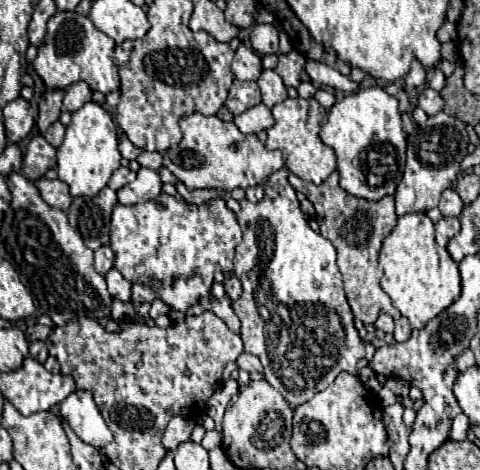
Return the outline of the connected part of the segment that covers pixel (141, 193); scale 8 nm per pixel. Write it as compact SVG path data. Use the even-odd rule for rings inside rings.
M141 168L137 172L137 178L131 184L125 184L121 190L117 190L117 200L119 204L125 204L125 206L153 200L155 196L161 194L161 184L163 182L155 170Z

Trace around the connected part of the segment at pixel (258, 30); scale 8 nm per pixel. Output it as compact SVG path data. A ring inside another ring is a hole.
M255 24L251 32L253 50L261 56L277 54L279 46L279 26L277 24Z

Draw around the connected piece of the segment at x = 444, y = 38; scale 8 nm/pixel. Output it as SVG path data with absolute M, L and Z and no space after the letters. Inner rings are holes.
M445 22L445 24L439 28L437 36L439 36L439 42L441 42L441 44L451 42L451 40L455 40L455 38L457 38L457 26L455 26L455 24Z

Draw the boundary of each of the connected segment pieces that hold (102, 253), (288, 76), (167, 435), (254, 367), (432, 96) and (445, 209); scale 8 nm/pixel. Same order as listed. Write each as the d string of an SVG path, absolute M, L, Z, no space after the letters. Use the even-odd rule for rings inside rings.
M101 246L99 250L95 250L95 270L99 274L105 276L113 268L113 262L115 262L115 254L109 246Z
M291 52L291 60L285 58L281 60L281 64L277 66L277 72L279 76L283 78L285 86L293 86L297 88L301 84L301 72L303 72L303 66L305 66L305 58L299 54L299 52Z
M181 416L171 418L163 432L163 446L167 450L175 450L179 444L189 440L193 428L195 428L195 422L191 418L181 418Z
M243 352L243 354L237 358L237 364L239 364L241 370L247 370L249 374L251 374L251 372L263 372L263 366L261 366L259 358L253 356L253 354L247 354L247 352Z
M423 88L419 94L419 106L427 112L427 116L435 116L437 112L443 110L443 98L439 96L439 92L435 92L433 88Z
M447 188L441 196L441 202L439 202L439 210L445 218L451 218L451 216L459 216L461 210L463 210L463 200L459 198L459 194L453 190L453 188Z

